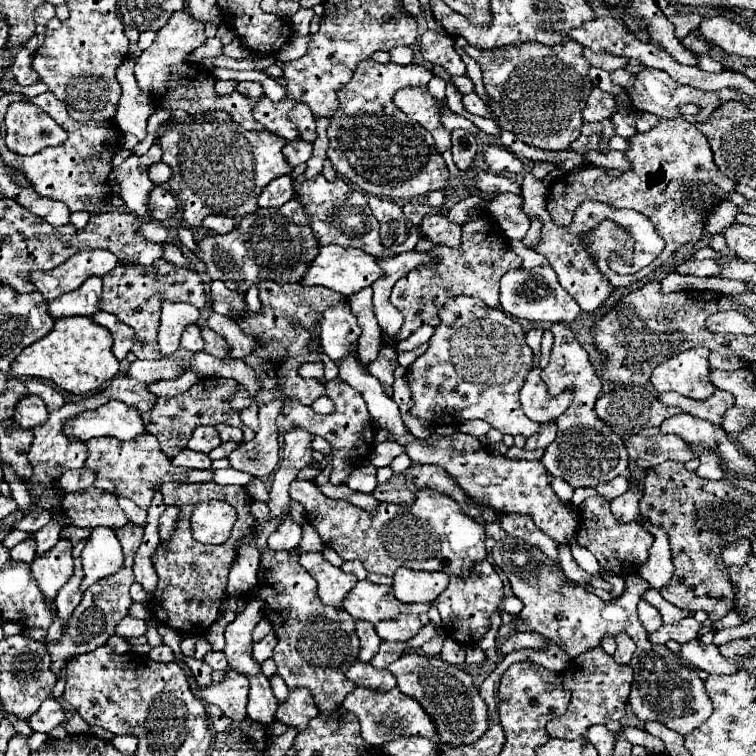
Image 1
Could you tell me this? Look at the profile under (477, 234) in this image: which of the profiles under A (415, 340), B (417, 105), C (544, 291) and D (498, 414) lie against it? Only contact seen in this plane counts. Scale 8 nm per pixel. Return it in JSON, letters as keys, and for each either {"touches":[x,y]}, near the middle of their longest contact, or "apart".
{"A":{"touches":[417,329]},"B":"apart","C":{"touches":[499,282]},"D":{"touches":[463,295]}}

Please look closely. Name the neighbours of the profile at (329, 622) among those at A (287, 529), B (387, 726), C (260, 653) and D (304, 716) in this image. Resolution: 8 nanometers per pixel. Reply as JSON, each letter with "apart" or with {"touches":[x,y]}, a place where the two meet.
{"A":{"touches":[281,550]},"B":{"touches":[347,695]},"C":{"touches":[276,643]},"D":{"touches":[309,693]}}

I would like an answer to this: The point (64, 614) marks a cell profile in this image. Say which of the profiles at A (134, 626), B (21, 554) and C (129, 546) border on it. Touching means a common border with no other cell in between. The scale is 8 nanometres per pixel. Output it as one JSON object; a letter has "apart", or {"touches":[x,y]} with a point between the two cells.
{"A":"apart","B":"apart","C":{"touches":[73,610]}}

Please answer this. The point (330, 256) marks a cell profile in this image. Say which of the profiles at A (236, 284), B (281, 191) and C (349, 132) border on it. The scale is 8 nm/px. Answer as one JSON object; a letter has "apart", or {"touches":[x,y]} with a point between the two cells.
{"A":{"touches":[309,263]},"B":"apart","C":"apart"}

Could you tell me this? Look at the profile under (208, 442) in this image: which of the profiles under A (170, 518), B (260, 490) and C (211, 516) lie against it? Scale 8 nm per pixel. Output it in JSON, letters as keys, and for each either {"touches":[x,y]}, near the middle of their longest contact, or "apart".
{"A":"apart","B":"apart","C":"apart"}

